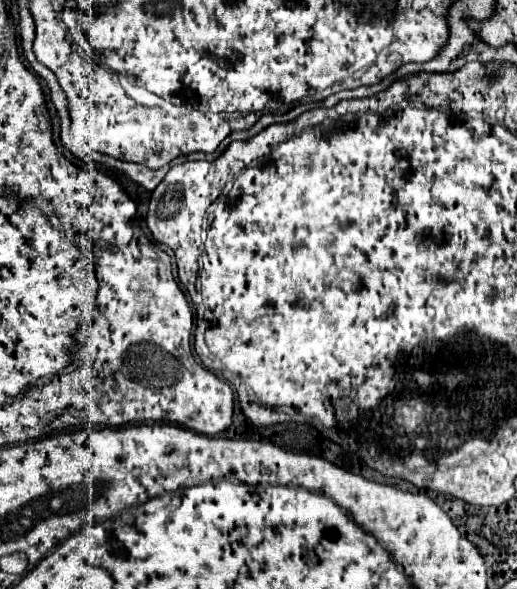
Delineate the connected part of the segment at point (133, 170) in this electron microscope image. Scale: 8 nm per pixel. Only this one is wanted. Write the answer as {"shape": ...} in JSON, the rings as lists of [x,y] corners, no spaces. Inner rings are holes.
{"shape":[[[178,156],[176,160],[172,160],[170,164],[166,164],[164,168],[158,168],[158,170],[150,170],[148,166],[142,166],[142,164],[132,164],[132,162],[126,162],[126,160],[116,160],[114,158],[114,170],[120,170],[124,174],[128,174],[134,182],[138,182],[140,186],[144,186],[146,190],[154,190],[162,178],[166,176],[166,172],[170,170],[170,166],[174,164],[182,164],[184,162],[184,156]]]}

